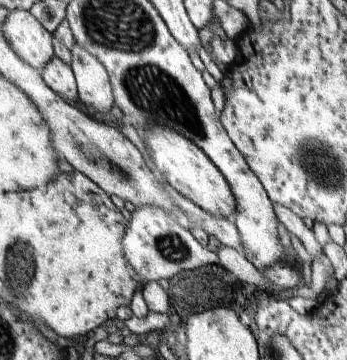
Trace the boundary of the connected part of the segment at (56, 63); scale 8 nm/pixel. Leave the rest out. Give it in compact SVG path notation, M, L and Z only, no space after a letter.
M54 55L54 58L40 69L40 72L42 79L45 79L45 82L65 100L76 101L79 99L73 68L70 67L70 64L64 63L60 57Z

